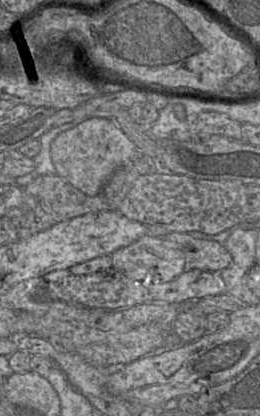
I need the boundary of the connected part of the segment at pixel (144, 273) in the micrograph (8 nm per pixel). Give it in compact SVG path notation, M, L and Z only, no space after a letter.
M145 234L130 245L119 248L111 254L111 259L112 268L147 287L169 282L187 269L182 253L164 237L152 234Z

